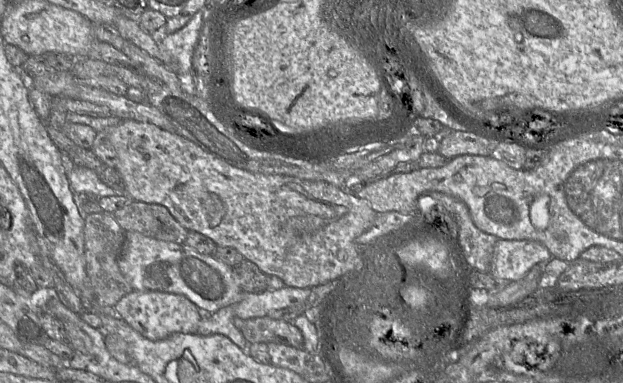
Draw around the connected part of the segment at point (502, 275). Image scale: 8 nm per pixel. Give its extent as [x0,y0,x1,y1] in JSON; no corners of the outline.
[489,239,551,282]

